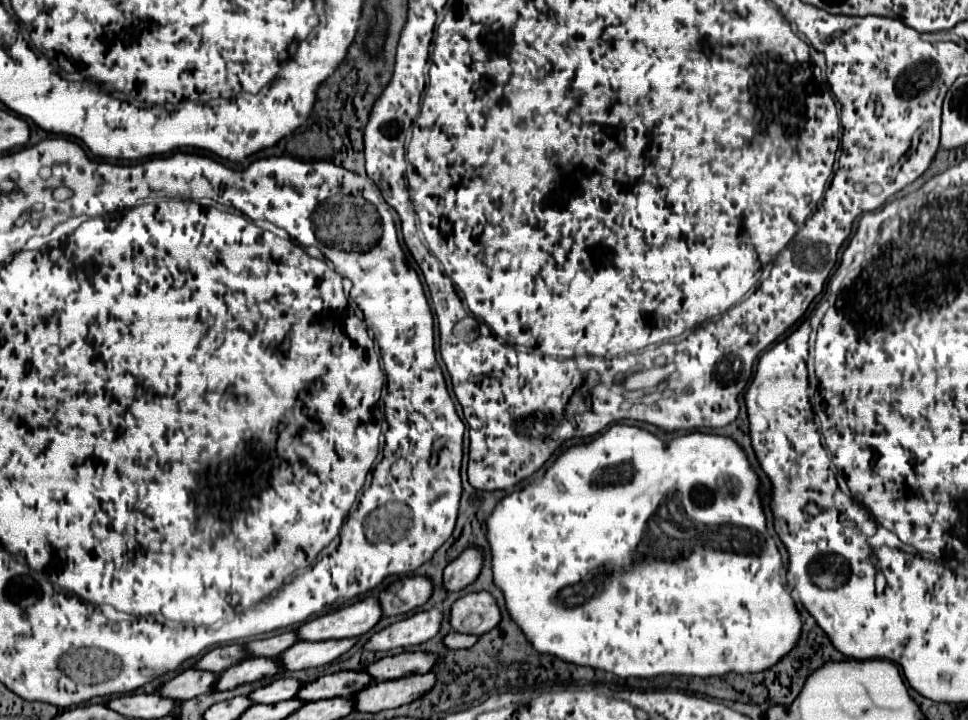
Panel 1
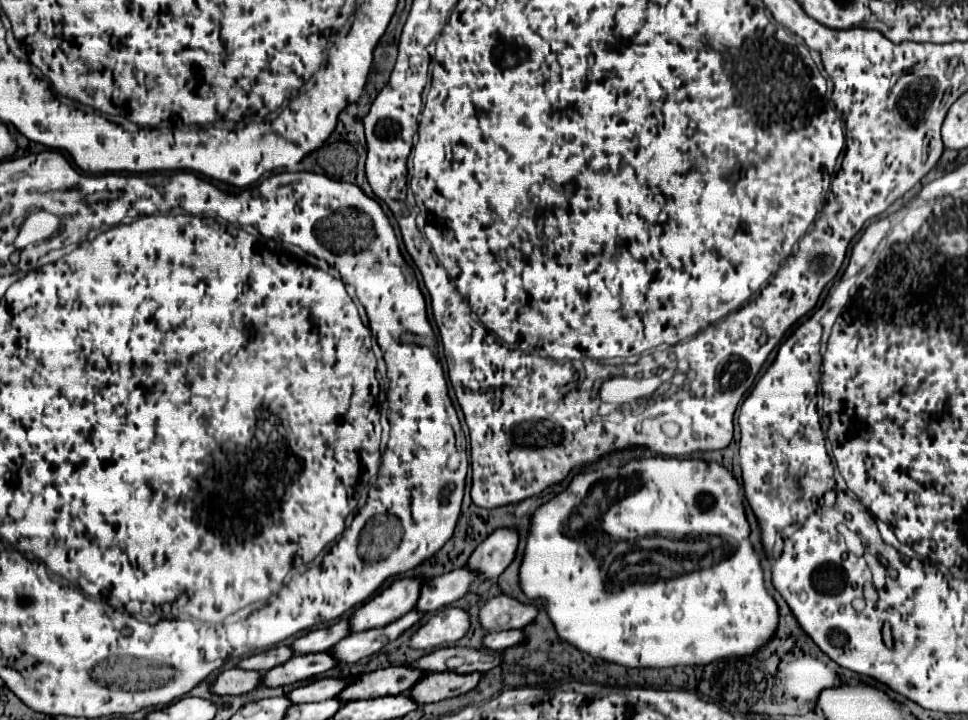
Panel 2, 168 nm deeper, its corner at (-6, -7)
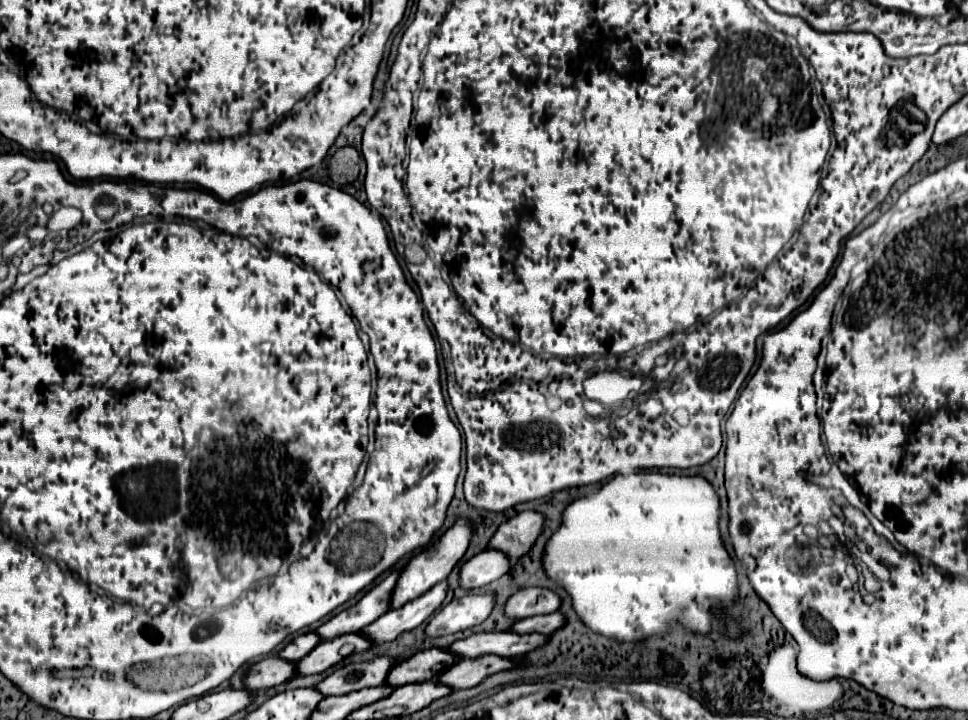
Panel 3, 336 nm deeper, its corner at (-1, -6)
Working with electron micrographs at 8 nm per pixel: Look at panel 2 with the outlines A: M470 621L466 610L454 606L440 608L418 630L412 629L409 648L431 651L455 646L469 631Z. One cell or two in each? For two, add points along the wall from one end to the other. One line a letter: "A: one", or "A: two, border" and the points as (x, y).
A: one

